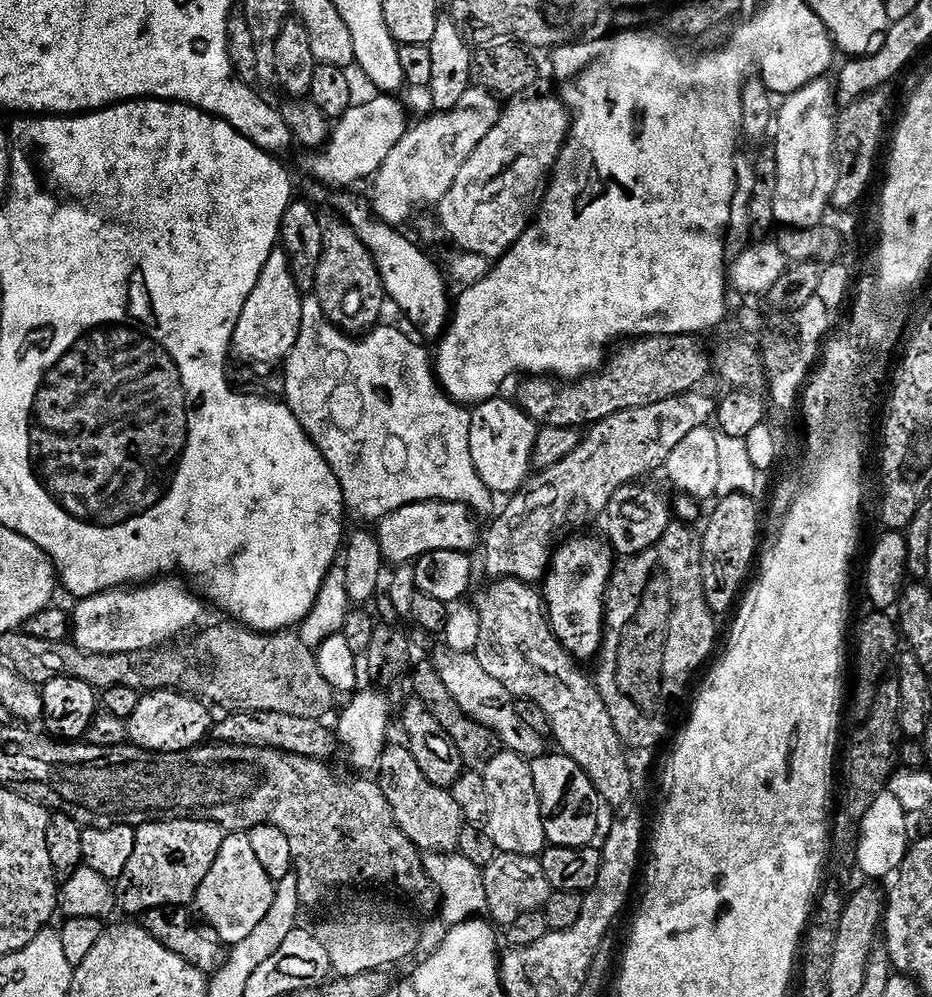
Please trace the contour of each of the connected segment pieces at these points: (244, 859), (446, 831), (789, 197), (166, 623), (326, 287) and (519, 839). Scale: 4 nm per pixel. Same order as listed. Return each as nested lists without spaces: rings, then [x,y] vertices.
[[[233,832],[225,835],[222,850],[218,850],[214,866],[210,866],[210,874],[206,874],[202,886],[196,892],[194,908],[204,915],[205,922],[213,928],[211,931],[225,945],[233,946],[249,938],[254,928],[266,918],[275,894],[276,884],[268,877],[266,870],[262,870],[261,863],[250,847],[248,833]]]
[[[388,746],[384,749],[378,767],[378,783],[390,802],[402,834],[406,834],[406,838],[410,838],[421,853],[455,853],[459,849],[466,821],[458,802],[454,802],[449,789],[434,786],[424,777],[407,747]]]
[[[821,78],[812,80],[805,86],[799,88],[797,92],[792,93],[790,96],[783,97],[782,103],[779,105],[774,121],[774,147],[776,149],[776,157],[778,158],[778,186],[774,190],[774,218],[777,225],[783,226],[785,229],[790,228],[808,228],[814,227],[816,224],[821,223],[825,219],[824,211],[829,211],[832,203],[832,195],[834,194],[834,186],[836,185],[836,174],[838,171],[838,157],[836,154],[836,127],[838,121],[838,92],[834,87],[831,79]]]
[[[156,578],[143,586],[125,586],[113,588],[111,592],[99,592],[93,596],[83,597],[76,609],[71,609],[72,631],[71,639],[82,650],[90,654],[126,654],[127,652],[146,652],[155,650],[167,642],[172,642],[175,636],[183,634],[187,628],[192,628],[200,620],[204,608],[200,600],[192,596],[192,592],[183,584],[185,581],[172,580],[180,578]]]
[[[324,214],[320,217],[324,241],[322,242],[322,258],[318,262],[318,278],[316,279],[314,298],[322,306],[326,318],[331,324],[349,334],[364,334],[381,323],[380,315],[384,312],[384,304],[386,305],[384,283],[371,250],[360,241],[356,231],[347,222],[339,215],[331,215]]]
[[[502,750],[494,758],[494,762],[484,768],[482,775],[486,790],[490,790],[490,818],[486,831],[497,849],[519,856],[539,857],[548,844],[548,839],[531,763],[517,752]]]

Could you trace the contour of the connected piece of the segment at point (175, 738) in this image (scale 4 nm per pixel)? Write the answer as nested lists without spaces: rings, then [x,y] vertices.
[[[161,690],[141,695],[138,710],[134,710],[134,714],[128,719],[129,741],[147,752],[185,752],[191,748],[201,747],[213,731],[214,716],[208,713],[209,705],[203,699],[195,700],[192,696],[195,695],[185,694],[180,690]]]

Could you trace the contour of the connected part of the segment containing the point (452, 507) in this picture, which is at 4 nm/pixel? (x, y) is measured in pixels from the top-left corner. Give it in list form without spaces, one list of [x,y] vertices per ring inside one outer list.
[[[423,500],[420,504],[411,504],[410,506],[402,506],[398,510],[391,512],[389,516],[385,516],[379,521],[378,537],[381,544],[381,554],[383,559],[392,566],[408,566],[413,562],[425,556],[427,552],[437,552],[438,550],[450,550],[451,552],[471,553],[472,547],[477,547],[478,536],[476,540],[476,524],[473,513],[467,504],[455,504],[454,502],[446,502],[445,500]]]

